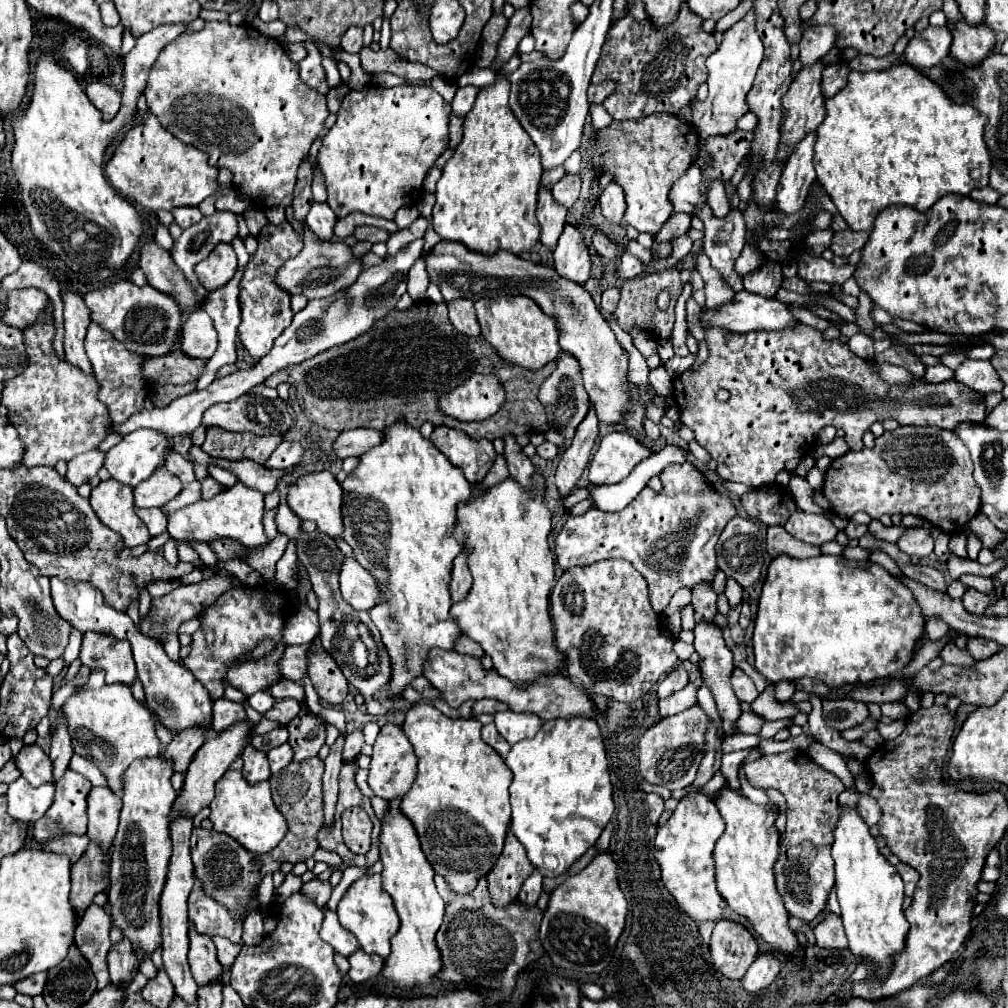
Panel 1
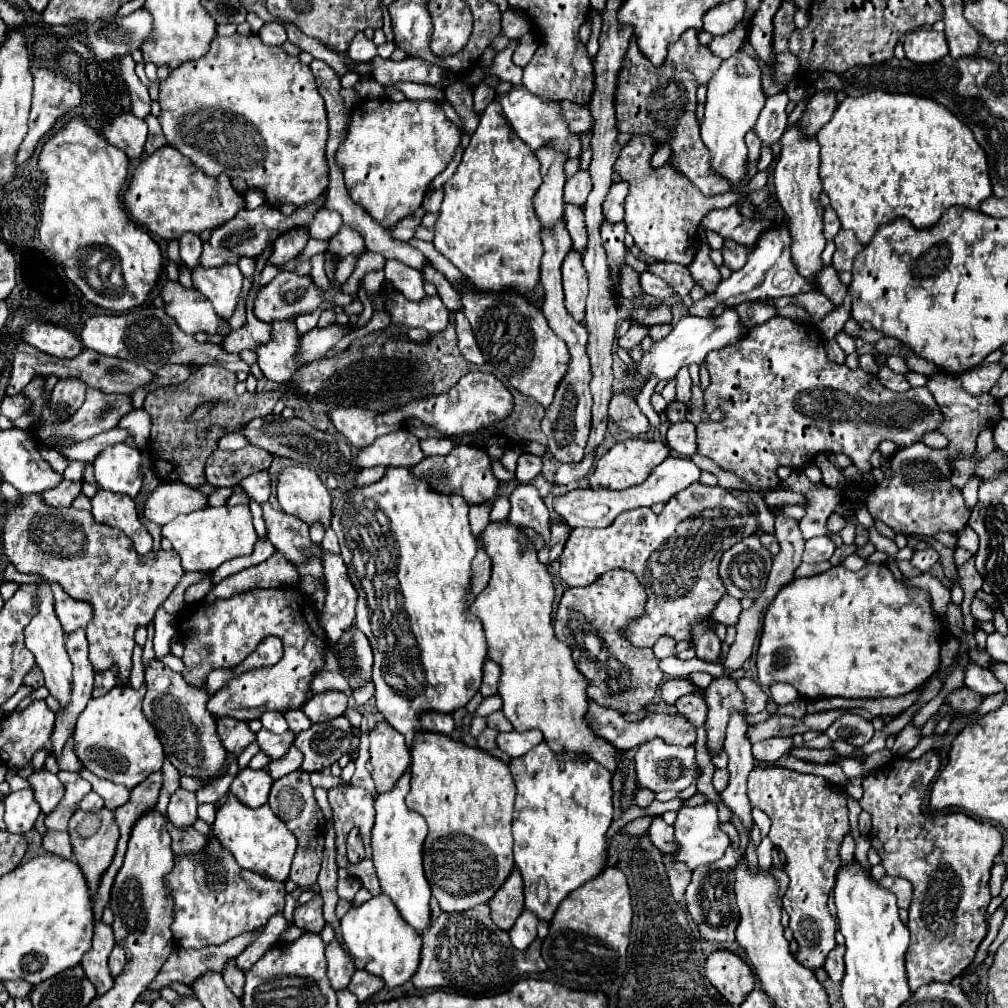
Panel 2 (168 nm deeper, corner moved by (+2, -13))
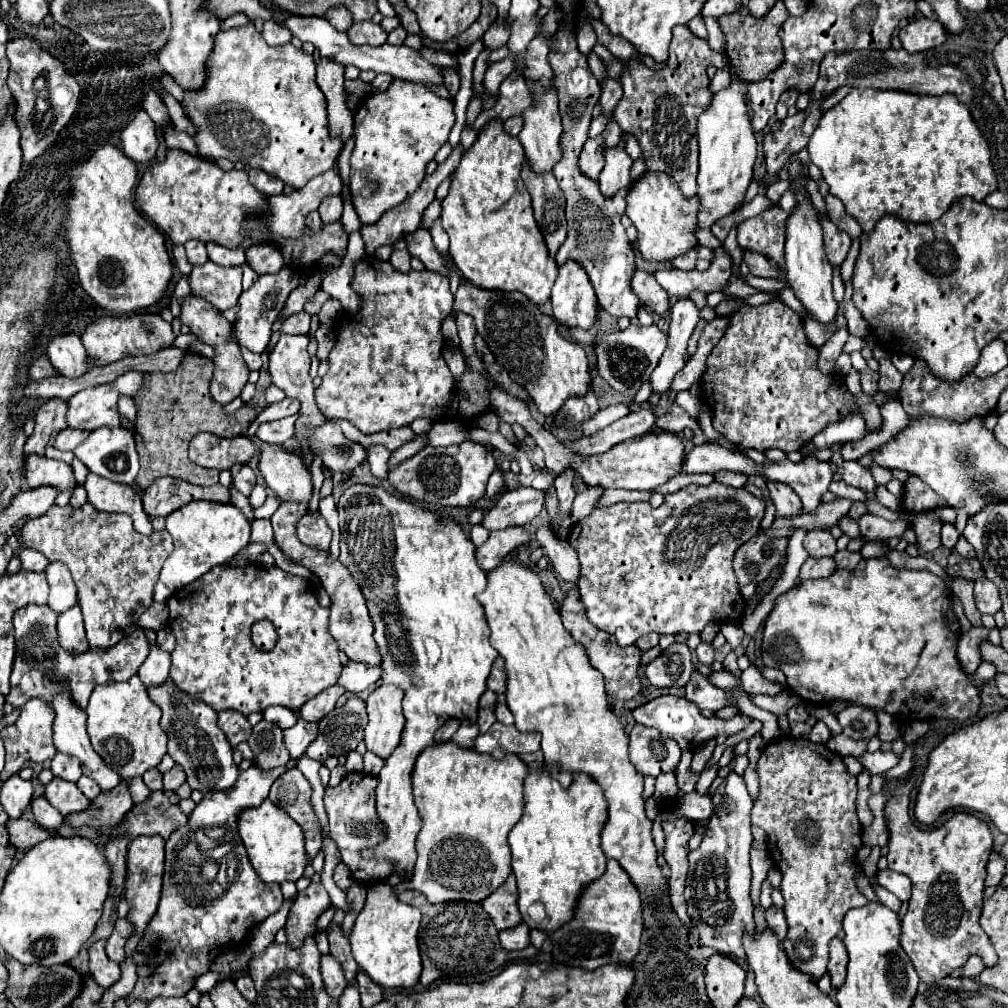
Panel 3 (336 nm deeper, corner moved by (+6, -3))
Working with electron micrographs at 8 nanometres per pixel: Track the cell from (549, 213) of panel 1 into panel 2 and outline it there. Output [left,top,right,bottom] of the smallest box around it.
[535,146,565,228]

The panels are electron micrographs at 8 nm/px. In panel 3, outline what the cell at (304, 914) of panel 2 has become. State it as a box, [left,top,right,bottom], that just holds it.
[285,884,331,948]

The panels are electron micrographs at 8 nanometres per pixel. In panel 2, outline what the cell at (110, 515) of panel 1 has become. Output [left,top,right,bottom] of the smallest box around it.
[91,488,153,554]

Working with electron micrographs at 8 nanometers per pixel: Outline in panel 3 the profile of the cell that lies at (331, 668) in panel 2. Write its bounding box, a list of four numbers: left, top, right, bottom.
[337,662,381,694]

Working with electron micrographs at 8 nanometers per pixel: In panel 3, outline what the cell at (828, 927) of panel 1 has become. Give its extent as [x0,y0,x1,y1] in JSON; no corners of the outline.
[829,938,847,990]

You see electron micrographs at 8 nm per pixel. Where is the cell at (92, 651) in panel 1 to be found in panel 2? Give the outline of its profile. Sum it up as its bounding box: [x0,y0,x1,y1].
[1,494,185,684]

